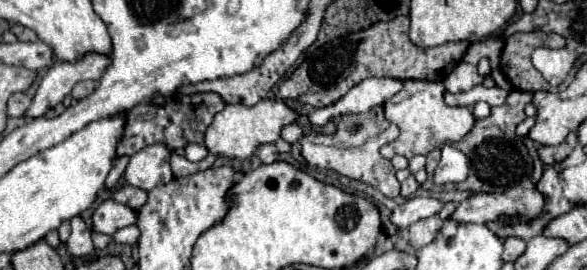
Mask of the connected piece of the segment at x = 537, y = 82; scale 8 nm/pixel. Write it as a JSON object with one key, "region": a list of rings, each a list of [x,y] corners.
{"region":[[[531,31],[513,33],[501,53],[501,73],[519,91],[549,91],[549,83],[531,63],[531,53],[537,47],[561,47],[561,35]]]}

